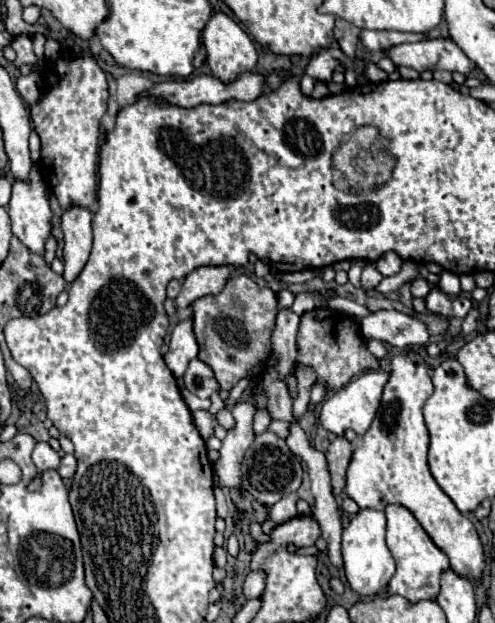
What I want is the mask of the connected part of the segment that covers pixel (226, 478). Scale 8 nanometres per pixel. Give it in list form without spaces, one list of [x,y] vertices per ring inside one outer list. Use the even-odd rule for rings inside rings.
[[[238,403],[232,411],[236,419],[236,427],[228,431],[226,439],[222,441],[220,449],[220,459],[214,463],[214,473],[220,477],[224,487],[236,489],[242,497],[248,497],[248,491],[244,491],[242,485],[242,473],[240,465],[244,459],[244,453],[254,441],[254,431],[252,431],[252,417],[256,413],[254,403]]]

